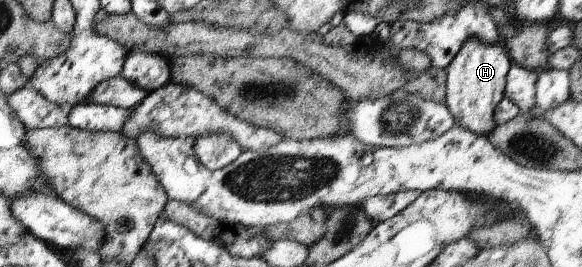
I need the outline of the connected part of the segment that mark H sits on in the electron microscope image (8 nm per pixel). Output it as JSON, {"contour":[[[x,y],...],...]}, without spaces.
{"contour":[[[470,38],[446,68],[445,105],[450,110],[453,121],[478,136],[488,138],[490,132],[494,132],[496,128],[494,110],[505,96],[507,74],[513,63],[506,47],[500,44],[482,44],[478,38]]]}

